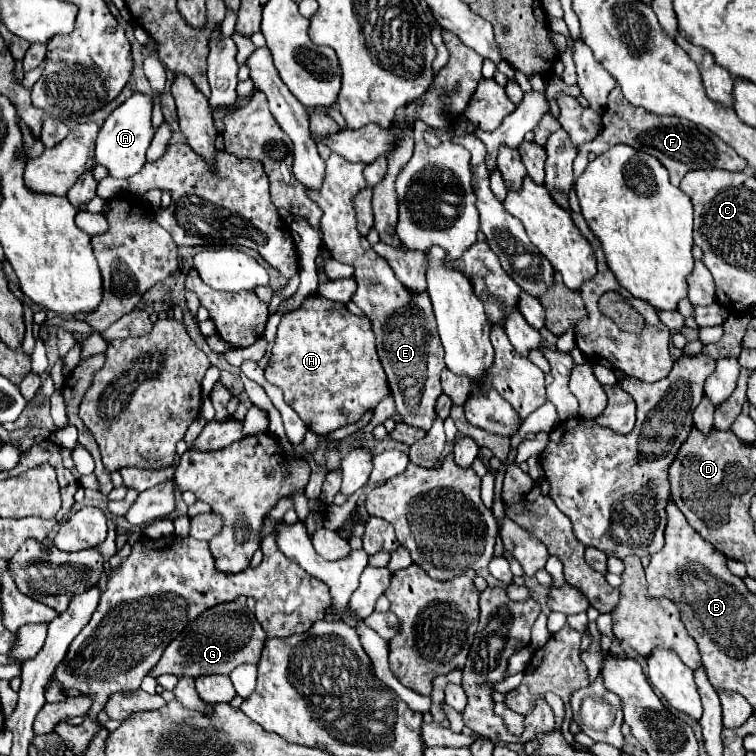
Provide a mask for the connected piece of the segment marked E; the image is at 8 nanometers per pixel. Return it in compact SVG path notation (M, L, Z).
M332 153L326 161L326 177L322 189L318 193L310 191L308 195L324 211L320 219L320 229L326 249L332 253L336 261L354 267L356 291L352 295L352 301L372 321L376 349L388 375L390 391L396 401L396 411L404 417L404 423L428 431L432 421L436 419L436 399L442 395L440 373L446 369L446 363L442 359L442 343L438 339L434 311L430 307L430 297L426 295L426 291L406 291L406 287L398 283L394 271L390 271L388 263L382 257L378 257L378 253L374 253L366 237L362 237L356 231L352 197L367 186L363 170L364 163L350 163L340 155Z

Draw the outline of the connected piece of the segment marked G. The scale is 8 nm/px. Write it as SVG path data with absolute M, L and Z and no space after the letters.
M236 601L214 605L206 609L194 623L190 623L170 645L164 649L160 661L150 671L150 677L160 677L164 673L182 677L200 675L230 675L242 663L258 663L260 651L264 647L266 633L262 631L256 615Z

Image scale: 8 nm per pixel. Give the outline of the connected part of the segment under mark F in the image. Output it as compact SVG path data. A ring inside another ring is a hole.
M614 87L608 95L606 111L602 113L602 133L596 139L592 139L590 143L584 143L579 147L579 153L573 163L574 180L569 192L569 205L574 212L581 212L574 185L589 163L588 154L590 151L594 151L596 155L602 155L616 143L626 143L626 145L638 147L638 149L654 155L668 169L672 185L680 185L682 177L692 169L718 167L718 169L728 169L728 171L744 171L748 167L746 159L742 159L730 145L726 145L720 137L716 137L706 127L698 127L686 119L654 115L654 113L644 111L642 107L634 107L622 97L620 87Z

